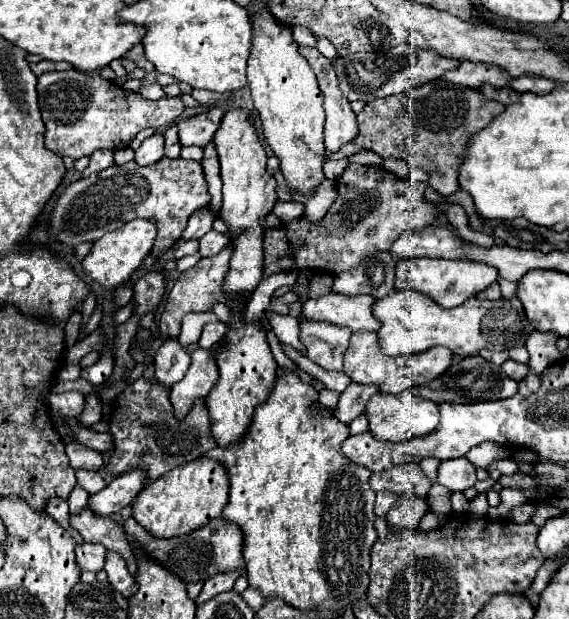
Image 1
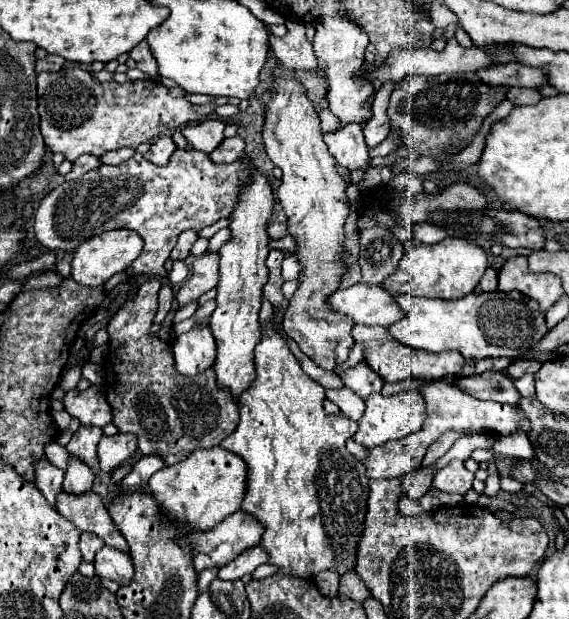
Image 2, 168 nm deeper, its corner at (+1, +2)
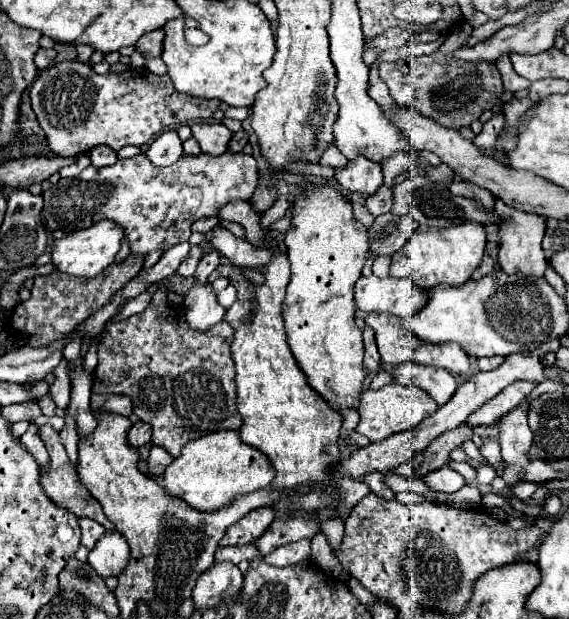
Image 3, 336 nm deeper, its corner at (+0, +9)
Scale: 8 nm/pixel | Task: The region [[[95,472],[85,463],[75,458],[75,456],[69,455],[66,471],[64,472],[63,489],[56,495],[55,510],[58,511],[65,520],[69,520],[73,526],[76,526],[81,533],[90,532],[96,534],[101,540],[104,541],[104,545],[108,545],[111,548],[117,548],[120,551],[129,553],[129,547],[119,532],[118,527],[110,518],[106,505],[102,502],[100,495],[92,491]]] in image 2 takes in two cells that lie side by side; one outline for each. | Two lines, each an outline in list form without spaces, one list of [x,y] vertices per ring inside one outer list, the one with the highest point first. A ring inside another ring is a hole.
[[[69,455],[66,471],[64,472],[63,490],[83,494],[93,486],[95,472],[85,463]]]
[[[62,489],[56,495],[55,510],[65,520],[69,520],[73,526],[76,526],[81,533],[96,534],[104,541],[104,545],[129,553],[126,539],[110,518],[100,495],[92,489],[83,494],[71,493]]]

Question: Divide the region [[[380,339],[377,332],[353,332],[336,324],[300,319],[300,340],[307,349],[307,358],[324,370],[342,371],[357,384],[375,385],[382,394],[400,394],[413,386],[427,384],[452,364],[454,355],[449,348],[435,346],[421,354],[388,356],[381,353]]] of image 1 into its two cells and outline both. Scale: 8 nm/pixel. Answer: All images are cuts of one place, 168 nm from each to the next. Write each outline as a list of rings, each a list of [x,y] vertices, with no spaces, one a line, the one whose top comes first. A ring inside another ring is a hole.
[[[300,319],[300,340],[307,358],[328,371],[342,371],[344,354],[354,332],[336,324]]]
[[[354,332],[344,354],[342,372],[357,384],[377,386],[382,394],[400,394],[404,390],[413,389],[413,386],[427,384],[441,376],[452,364],[454,355],[449,348],[435,346],[421,354],[388,356],[381,353],[380,339],[377,332]]]

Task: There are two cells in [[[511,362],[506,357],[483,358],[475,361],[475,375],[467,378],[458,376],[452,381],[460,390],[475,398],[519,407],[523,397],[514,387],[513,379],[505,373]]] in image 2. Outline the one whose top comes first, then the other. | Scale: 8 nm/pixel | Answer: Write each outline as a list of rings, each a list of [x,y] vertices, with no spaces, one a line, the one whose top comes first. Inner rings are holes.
[[[483,358],[475,361],[475,372],[480,375],[485,371],[503,372],[508,368],[509,363],[513,362],[511,359],[503,358]]]
[[[485,371],[467,378],[458,376],[452,381],[460,390],[475,398],[492,400],[499,404],[519,407],[523,398],[514,387],[513,379],[505,371]]]

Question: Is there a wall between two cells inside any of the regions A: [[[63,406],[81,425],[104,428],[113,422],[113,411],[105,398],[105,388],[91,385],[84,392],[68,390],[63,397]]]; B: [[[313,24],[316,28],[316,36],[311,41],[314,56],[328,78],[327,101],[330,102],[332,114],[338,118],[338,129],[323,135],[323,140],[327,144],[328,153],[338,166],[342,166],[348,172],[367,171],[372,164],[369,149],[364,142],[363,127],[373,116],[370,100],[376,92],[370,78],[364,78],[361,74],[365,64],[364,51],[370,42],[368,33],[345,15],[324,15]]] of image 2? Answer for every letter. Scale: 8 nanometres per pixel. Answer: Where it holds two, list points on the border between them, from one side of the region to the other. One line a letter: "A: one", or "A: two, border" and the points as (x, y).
A: one
B: two, border (362, 127), (353, 122), (338, 129)

